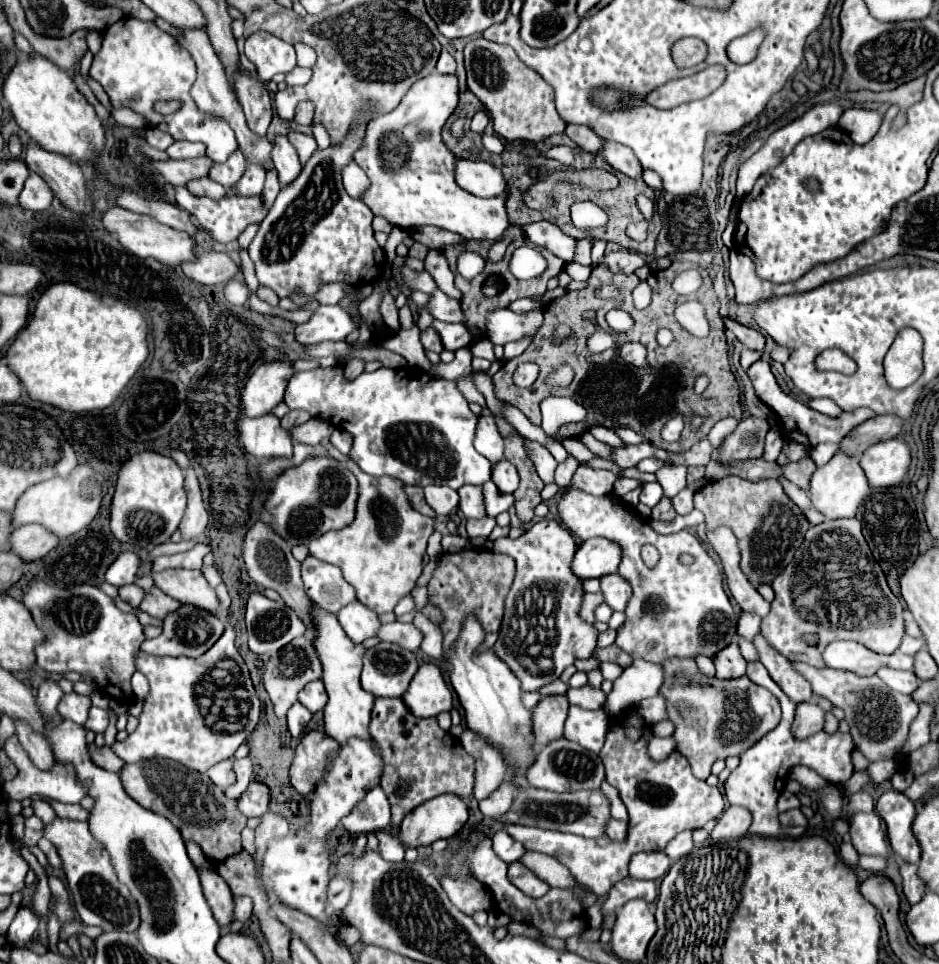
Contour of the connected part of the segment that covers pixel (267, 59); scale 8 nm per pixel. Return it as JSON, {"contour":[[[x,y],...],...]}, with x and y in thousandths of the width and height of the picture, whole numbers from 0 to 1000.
{"contour":[[[271,33],[262,39],[260,54],[264,62],[268,62],[275,71],[275,81],[285,85],[292,77],[307,77],[315,68],[313,48],[298,44],[294,37],[285,33]]]}

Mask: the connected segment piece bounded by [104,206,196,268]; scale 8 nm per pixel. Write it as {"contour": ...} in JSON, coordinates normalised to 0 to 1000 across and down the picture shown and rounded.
{"contour":[[[119,216],[111,222],[111,237],[119,243],[126,243],[126,249],[132,257],[136,257],[141,263],[145,263],[147,268],[164,268],[175,276],[187,278],[194,272],[200,272],[207,268],[209,261],[209,249],[192,239],[185,239],[181,234],[170,232],[168,228],[164,228],[162,224],[155,222],[145,222],[132,216]]]}

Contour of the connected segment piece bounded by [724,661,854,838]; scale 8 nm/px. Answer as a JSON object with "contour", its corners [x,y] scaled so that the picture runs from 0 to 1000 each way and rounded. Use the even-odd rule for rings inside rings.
{"contour":[[[797,687],[794,701],[799,705],[803,705],[805,710],[818,714],[833,732],[833,747],[831,751],[818,759],[812,768],[807,768],[801,776],[797,776],[790,784],[788,784],[788,795],[775,805],[771,817],[773,817],[773,828],[777,834],[786,834],[792,836],[801,842],[801,857],[797,861],[797,865],[807,865],[807,867],[818,867],[818,869],[829,869],[833,867],[833,859],[829,853],[829,838],[826,838],[826,830],[829,830],[833,821],[832,817],[836,812],[831,812],[837,808],[837,801],[841,795],[854,793],[865,797],[867,801],[871,801],[875,807],[880,807],[886,813],[897,813],[907,805],[907,780],[909,780],[909,770],[903,761],[897,759],[888,759],[888,761],[880,761],[880,759],[869,759],[867,763],[858,766],[858,768],[848,768],[841,761],[841,751],[846,747],[846,728],[829,714],[829,710],[820,703],[818,695],[814,693],[812,687]]]}

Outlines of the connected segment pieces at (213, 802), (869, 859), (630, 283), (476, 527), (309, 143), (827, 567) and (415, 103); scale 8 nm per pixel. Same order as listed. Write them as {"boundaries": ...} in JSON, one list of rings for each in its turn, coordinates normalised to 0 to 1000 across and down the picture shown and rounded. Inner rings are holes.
{"boundaries":[[[[164,786],[155,790],[134,793],[128,801],[134,822],[153,838],[179,849],[198,873],[209,873],[219,890],[234,896],[243,888],[258,884],[256,863],[262,859],[264,849],[253,840],[253,830],[243,830],[219,803],[202,799],[185,788]]],[[[914,888],[914,896],[920,902],[927,902],[929,907],[939,907],[944,894],[939,892],[939,888]]],[[[716,272],[716,276],[711,280],[694,282],[692,288],[690,288],[690,295],[696,301],[694,315],[684,323],[675,320],[673,309],[675,299],[682,295],[677,284],[671,284],[671,286],[667,286],[667,284],[650,284],[645,278],[630,280],[630,286],[626,290],[626,299],[616,301],[616,303],[607,301],[603,307],[596,307],[596,309],[588,311],[586,317],[579,320],[579,338],[571,344],[571,349],[567,351],[564,359],[554,369],[550,369],[545,373],[539,373],[537,382],[532,382],[526,388],[528,413],[554,423],[564,434],[564,438],[575,440],[575,417],[579,413],[584,413],[586,409],[596,411],[599,405],[601,405],[601,402],[586,402],[586,398],[581,398],[581,392],[584,392],[586,384],[590,384],[590,382],[594,382],[599,378],[605,378],[611,384],[611,392],[605,398],[605,413],[611,413],[616,419],[620,419],[626,425],[626,434],[616,438],[616,440],[603,440],[596,446],[596,452],[601,452],[601,454],[618,452],[624,446],[628,446],[630,442],[643,442],[647,446],[650,444],[654,446],[658,442],[669,442],[669,444],[675,444],[679,450],[688,450],[688,454],[694,452],[694,461],[701,463],[701,465],[707,465],[711,469],[731,469],[731,467],[735,467],[741,459],[745,459],[745,454],[750,454],[754,450],[754,446],[765,436],[769,436],[773,432],[790,434],[792,425],[790,425],[790,419],[788,419],[788,400],[786,400],[786,396],[784,396],[784,392],[782,392],[782,388],[777,384],[773,340],[771,340],[771,334],[769,334],[769,330],[765,326],[767,317],[765,317],[765,309],[763,309],[760,297],[758,297],[758,288],[754,286],[752,280],[748,280],[750,295],[745,297],[743,303],[739,303],[735,307],[724,307],[724,305],[720,305],[716,301],[716,290],[724,282],[733,280],[735,276],[737,276],[737,272]],[[645,293],[652,293],[652,295],[656,295],[660,299],[660,305],[665,309],[662,315],[652,313],[652,311],[639,311],[633,305],[635,297],[645,295]],[[728,311],[743,311],[743,313],[748,313],[752,317],[752,330],[756,334],[756,346],[752,351],[737,349],[733,342],[728,342],[720,334],[718,320]],[[650,320],[662,320],[675,328],[677,338],[675,338],[675,342],[671,346],[667,346],[667,353],[679,353],[690,361],[690,373],[694,373],[694,384],[692,384],[692,380],[675,382],[675,380],[662,376],[660,371],[656,371],[654,365],[639,365],[639,367],[626,365],[624,360],[625,353],[634,344],[635,340],[630,336],[626,336],[622,330],[618,330],[618,328],[620,328],[622,322],[635,322],[637,324],[637,338],[641,341],[650,342],[644,331],[645,324]],[[596,334],[607,336],[613,346],[603,357],[588,359],[586,349],[588,349],[592,336],[596,336]],[[701,340],[711,340],[711,342],[718,344],[718,355],[714,359],[705,361],[705,359],[699,357],[696,349],[699,349]],[[554,376],[569,376],[569,378],[575,380],[575,390],[564,402],[552,402],[545,396],[545,388],[547,388],[547,384],[550,384],[550,380]],[[743,388],[754,388],[756,390],[754,413],[743,415],[748,423],[735,423],[735,421],[739,421],[739,415],[741,415],[739,413],[739,394],[741,394]],[[726,407],[731,409],[731,415],[726,415]],[[724,421],[726,421],[726,432],[731,429],[731,444],[726,446],[724,456],[707,459],[705,452],[703,452],[703,446],[714,434],[724,429]],[[737,427],[745,427],[752,434],[752,438],[750,438],[750,442],[745,446],[735,444]]],[[[518,535],[518,537],[511,537],[511,539],[498,539],[496,541],[496,550],[498,550],[498,556],[501,558],[507,558],[507,556],[522,556],[524,548],[528,546],[528,539]]],[[[309,137],[309,139],[307,139],[307,145],[309,145],[309,147],[311,147],[311,151],[315,154],[315,158],[317,158],[317,162],[319,162],[319,168],[322,168],[322,170],[326,170],[326,168],[328,168],[328,164],[332,162],[332,158],[339,154],[339,151],[337,151],[334,141],[330,141],[330,139]]],[[[912,537],[878,539],[875,544],[865,546],[858,552],[852,568],[846,573],[843,583],[839,585],[839,589],[835,589],[835,593],[831,598],[826,598],[822,608],[824,608],[826,620],[822,624],[820,637],[812,641],[812,658],[822,668],[822,672],[826,672],[839,685],[852,685],[852,687],[878,693],[880,689],[875,685],[875,676],[888,664],[909,664],[909,666],[920,668],[929,676],[950,678],[963,662],[963,631],[961,631],[958,622],[946,610],[944,598],[941,598],[939,589],[935,587],[935,583],[931,581],[924,564],[918,556],[918,546]],[[867,608],[869,608],[869,620],[867,618],[863,620],[860,614]],[[852,622],[863,622],[865,629],[863,631],[852,629]],[[860,656],[871,658],[873,666],[869,672],[852,668],[852,658],[860,658]]],[[[458,77],[432,95],[430,104],[424,108],[413,118],[407,118],[398,122],[392,133],[390,133],[390,145],[386,154],[379,158],[377,168],[390,178],[394,185],[396,193],[394,197],[386,203],[388,212],[403,224],[409,224],[415,232],[424,237],[445,237],[445,234],[466,234],[479,241],[488,241],[496,245],[498,249],[530,249],[537,239],[543,234],[541,220],[539,220],[539,203],[526,203],[526,205],[511,205],[503,203],[501,199],[494,199],[488,195],[486,185],[483,184],[483,173],[486,162],[475,154],[471,147],[471,131],[488,110],[488,81],[483,77]],[[456,133],[458,135],[458,145],[447,145],[445,135]]]]}

